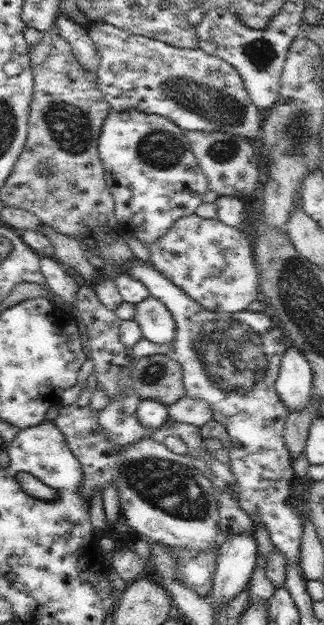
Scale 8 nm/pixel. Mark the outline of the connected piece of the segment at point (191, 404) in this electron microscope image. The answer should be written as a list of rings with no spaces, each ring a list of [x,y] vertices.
[[[185,393],[182,398],[168,408],[169,417],[173,417],[178,422],[194,424],[199,428],[213,420],[213,411],[210,404],[202,398],[190,397],[188,393]]]

